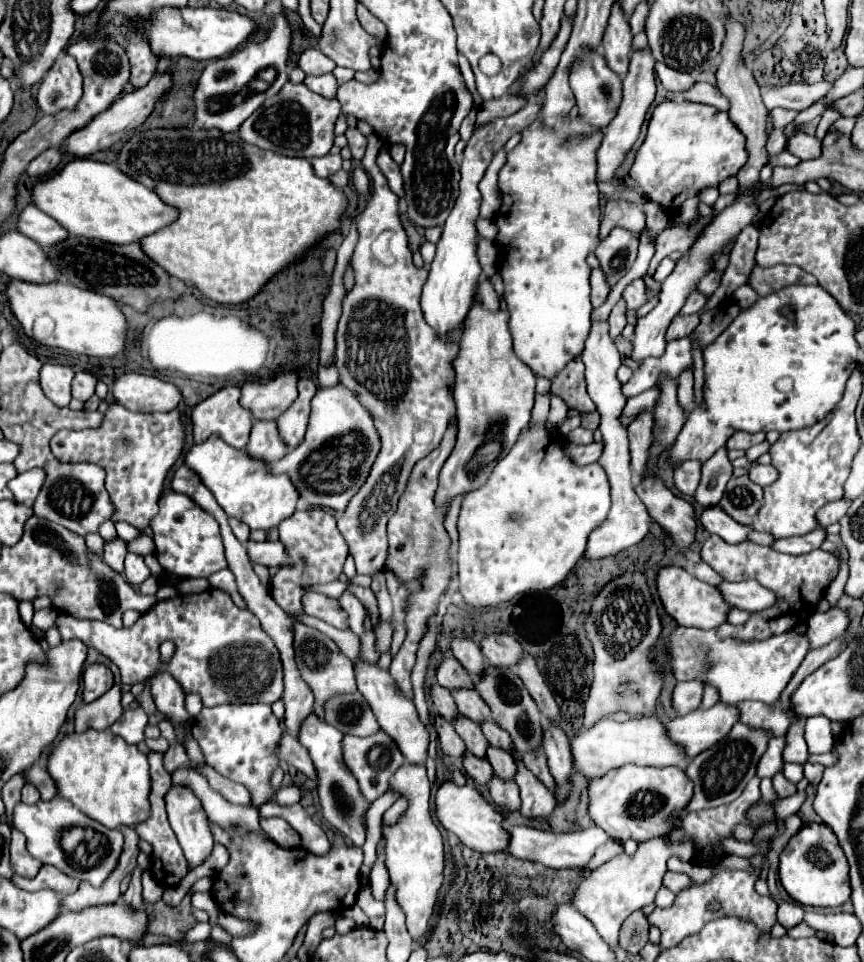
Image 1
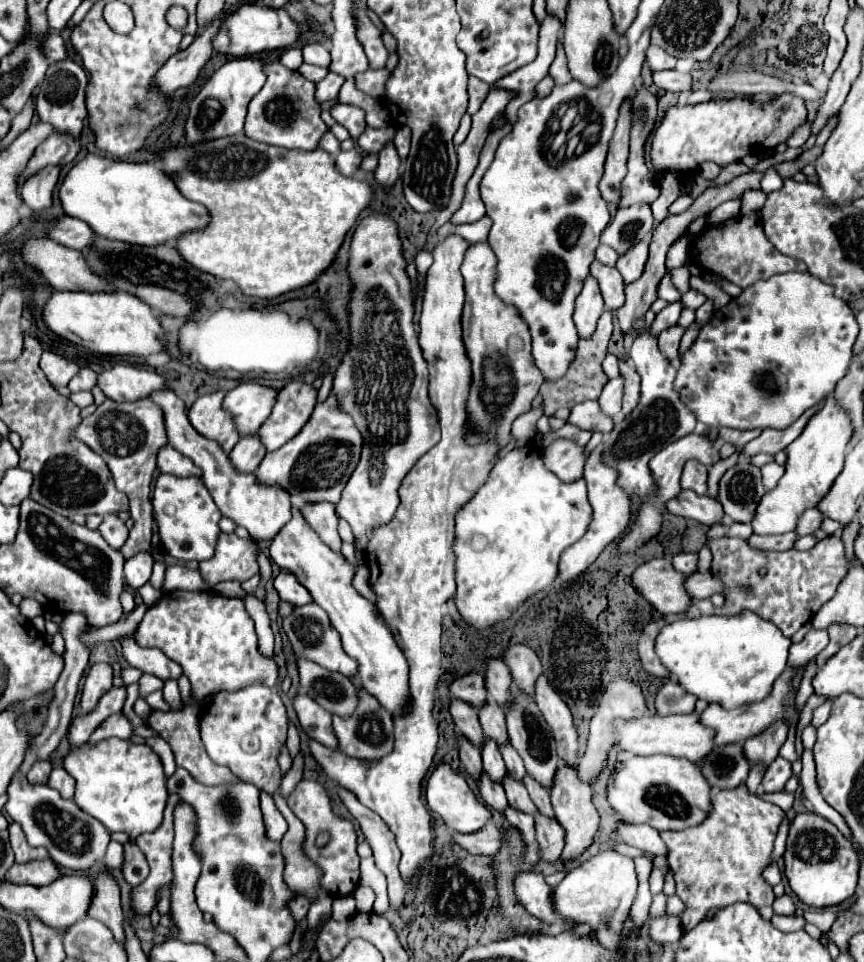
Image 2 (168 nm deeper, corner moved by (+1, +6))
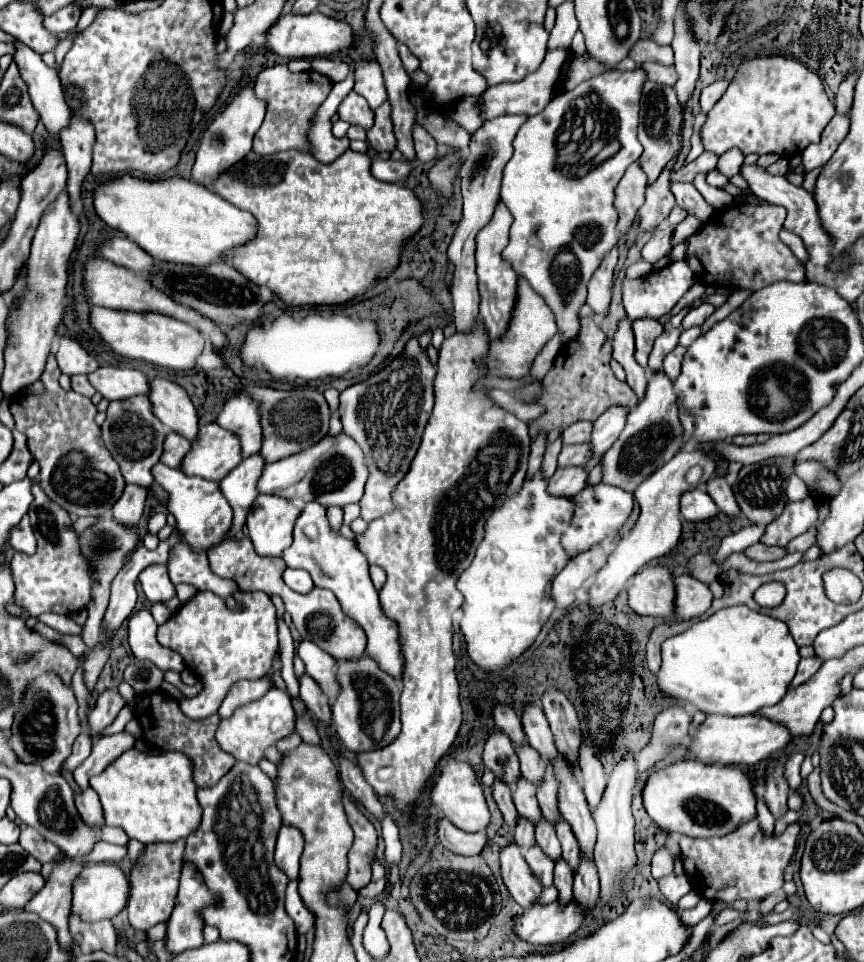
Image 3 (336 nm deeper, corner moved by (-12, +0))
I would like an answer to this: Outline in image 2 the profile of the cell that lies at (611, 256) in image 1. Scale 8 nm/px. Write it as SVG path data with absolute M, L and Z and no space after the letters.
M634 204L620 208L616 218L602 232L600 242L610 244L618 254L624 254L634 242L640 242L654 226L650 204Z

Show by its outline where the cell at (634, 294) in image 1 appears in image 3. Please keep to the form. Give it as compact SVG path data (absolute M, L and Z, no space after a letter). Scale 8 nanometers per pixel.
M659 228L657 232L653 232L651 240L641 250L641 258L649 264L661 260L671 250L671 234L673 234L671 228Z

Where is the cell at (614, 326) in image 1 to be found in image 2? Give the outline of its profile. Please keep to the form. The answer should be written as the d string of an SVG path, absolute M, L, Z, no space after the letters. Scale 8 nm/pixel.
M606 310L600 320L598 320L598 326L596 326L596 332L588 338L588 340L582 340L578 342L578 350L576 350L576 356L574 360L570 362L566 374L558 380L546 380L540 388L540 394L544 398L544 414L546 416L552 416L558 408L572 408L574 404L580 404L584 400L598 400L602 388L606 386L608 382L608 376L604 374L602 370L602 360L606 356L606 348L608 348L608 340L610 340L610 334L612 334L612 312Z

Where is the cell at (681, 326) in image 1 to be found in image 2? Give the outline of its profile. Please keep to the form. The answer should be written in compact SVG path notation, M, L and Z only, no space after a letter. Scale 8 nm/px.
M670 326L668 330L664 330L660 336L658 336L658 348L662 350L662 354L672 362L676 364L680 354L678 354L678 346L680 346L680 338L684 334L684 328L680 326Z

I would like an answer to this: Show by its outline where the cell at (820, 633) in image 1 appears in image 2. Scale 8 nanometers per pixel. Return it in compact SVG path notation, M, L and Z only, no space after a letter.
M810 628L802 642L790 646L788 666L790 666L790 668L806 666L806 664L808 664L810 660L814 660L814 658L816 658L816 656L818 656L826 646L828 646L828 632Z

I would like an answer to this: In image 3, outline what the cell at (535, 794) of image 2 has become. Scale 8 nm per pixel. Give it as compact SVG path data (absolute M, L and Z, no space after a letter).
M563 818L555 822L555 828L557 828L557 838L561 842L561 848L563 848L563 858L575 870L579 864L579 844L575 840L575 834L571 832L571 826L567 824L567 820L563 822Z

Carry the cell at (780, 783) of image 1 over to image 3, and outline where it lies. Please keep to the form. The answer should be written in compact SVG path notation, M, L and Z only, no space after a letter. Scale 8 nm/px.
M791 754L787 764L785 764L785 778L789 782L789 788L791 790L797 790L799 784L801 784L801 776L799 776L799 768L801 768L801 762L803 762L803 754Z

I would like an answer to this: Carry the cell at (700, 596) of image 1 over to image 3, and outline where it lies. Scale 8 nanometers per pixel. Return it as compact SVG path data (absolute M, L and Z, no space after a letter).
M649 566L637 572L629 586L629 604L637 614L675 618L675 580L665 566Z

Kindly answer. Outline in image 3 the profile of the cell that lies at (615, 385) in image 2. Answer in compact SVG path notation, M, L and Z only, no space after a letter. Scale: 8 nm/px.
M607 408L603 416L599 416L593 422L593 436L591 436L591 450L593 450L593 460L585 466L585 470L591 470L599 458L611 448L611 444L619 438L619 432L625 426L629 408Z

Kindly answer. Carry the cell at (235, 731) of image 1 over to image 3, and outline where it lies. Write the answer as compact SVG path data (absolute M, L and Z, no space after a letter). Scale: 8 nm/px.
M273 688L261 700L239 706L231 718L221 720L217 730L217 742L227 754L235 756L237 762L247 762L251 766L257 766L259 760L265 758L267 748L275 746L279 740L291 736L293 732L295 732L295 712L291 700L285 692Z

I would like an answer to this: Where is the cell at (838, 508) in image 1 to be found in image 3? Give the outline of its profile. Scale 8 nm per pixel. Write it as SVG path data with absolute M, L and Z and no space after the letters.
M809 528L805 534L797 536L787 544L787 552L807 552L815 544L815 536L817 536L817 528Z

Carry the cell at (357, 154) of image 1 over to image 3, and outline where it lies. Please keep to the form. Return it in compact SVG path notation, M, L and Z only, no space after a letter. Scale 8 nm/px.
M351 92L339 106L339 118L353 124L353 126L361 126L365 130L371 130L371 120L373 120L373 110L369 108L367 100L363 100L363 96Z

